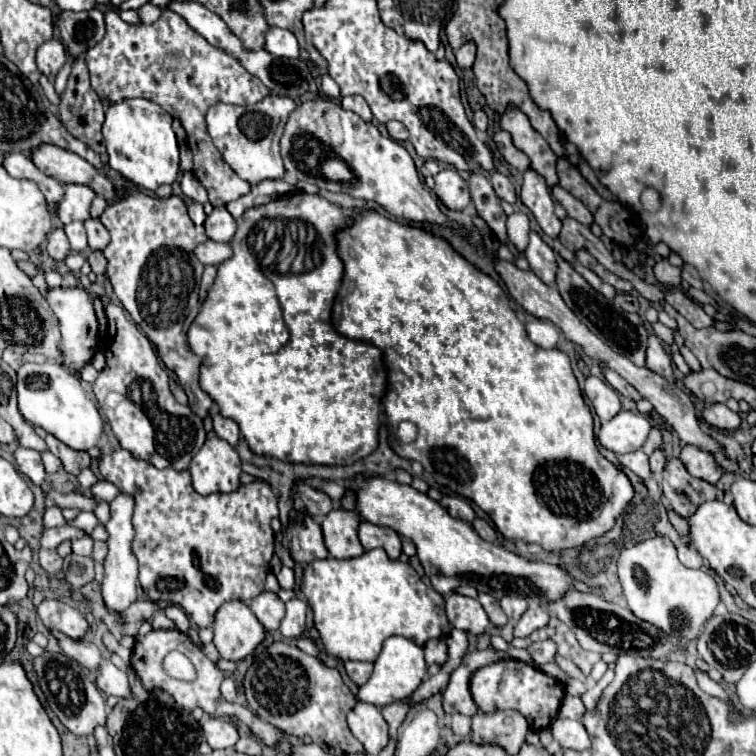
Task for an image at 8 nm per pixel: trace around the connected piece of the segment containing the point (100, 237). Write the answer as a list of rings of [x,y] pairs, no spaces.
[[[86,220],[84,228],[88,232],[88,246],[90,250],[102,250],[106,248],[106,244],[110,242],[110,234],[106,232],[106,228],[102,226],[100,220]]]

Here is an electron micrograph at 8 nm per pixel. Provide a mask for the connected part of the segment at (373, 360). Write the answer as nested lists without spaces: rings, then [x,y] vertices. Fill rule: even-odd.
[[[296,192],[290,198],[280,198],[280,200],[272,200],[268,204],[250,208],[236,222],[238,222],[238,230],[236,230],[234,238],[230,240],[234,254],[232,254],[232,258],[224,260],[218,266],[214,286],[210,288],[210,294],[200,308],[200,314],[196,316],[196,320],[192,322],[192,326],[188,330],[190,348],[192,348],[194,354],[198,354],[202,358],[202,366],[200,366],[200,386],[202,386],[202,390],[208,392],[210,398],[218,404],[222,416],[232,418],[240,426],[242,436],[246,438],[246,442],[250,444],[250,448],[256,454],[274,456],[274,458],[284,460],[284,462],[328,464],[328,466],[332,466],[332,464],[348,466],[350,462],[366,458],[378,446],[380,402],[382,402],[382,396],[386,394],[386,388],[388,388],[386,366],[384,366],[384,360],[382,360],[382,352],[376,346],[342,336],[340,332],[334,330],[334,326],[330,322],[332,304],[334,304],[334,298],[336,298],[336,292],[340,288],[342,274],[344,274],[344,264],[338,256],[336,234],[344,228],[350,228],[354,224],[354,218],[346,216],[344,210],[338,204],[332,204],[322,196],[310,196],[310,194],[304,194],[304,192]],[[266,222],[272,222],[276,226],[276,236],[274,236],[270,246],[266,244],[266,232],[264,232]],[[284,280],[286,280],[286,294],[282,290],[278,290],[278,288],[284,286]]]

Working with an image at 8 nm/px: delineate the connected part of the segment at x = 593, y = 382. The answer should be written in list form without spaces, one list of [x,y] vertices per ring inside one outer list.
[[[588,376],[588,378],[586,378],[584,392],[586,392],[588,400],[592,402],[596,414],[598,414],[598,418],[600,418],[602,422],[614,418],[614,416],[622,410],[618,392],[616,392],[608,382],[604,382],[604,380],[600,380],[600,378]]]

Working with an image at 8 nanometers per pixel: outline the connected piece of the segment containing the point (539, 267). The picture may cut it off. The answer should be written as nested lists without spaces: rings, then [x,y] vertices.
[[[530,232],[530,244],[528,244],[528,248],[526,248],[524,254],[526,254],[528,262],[530,262],[532,272],[544,284],[556,286],[556,270],[558,270],[556,254],[536,232]]]

